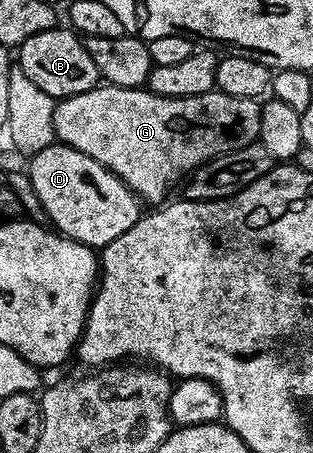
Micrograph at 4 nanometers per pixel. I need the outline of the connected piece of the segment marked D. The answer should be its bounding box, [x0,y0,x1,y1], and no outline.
[27,142,143,250]

